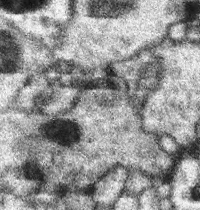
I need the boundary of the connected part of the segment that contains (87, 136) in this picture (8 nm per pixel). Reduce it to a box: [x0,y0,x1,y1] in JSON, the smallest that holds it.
[25,87,177,192]

